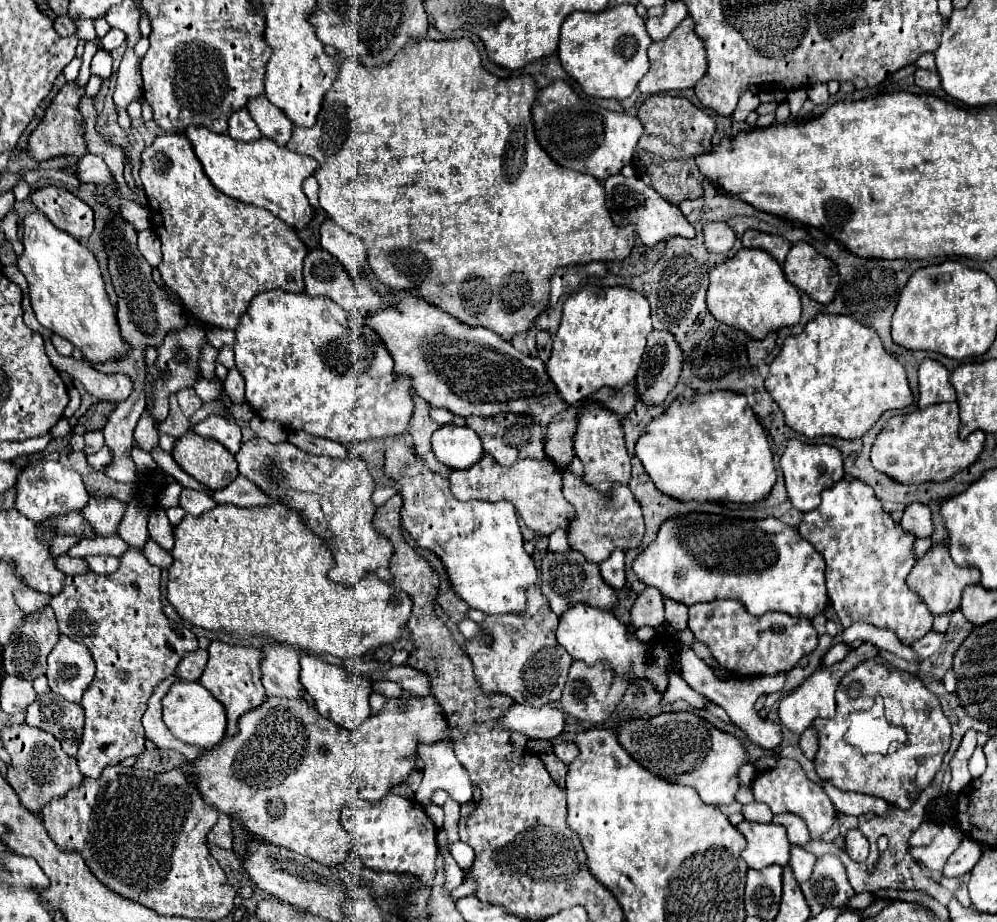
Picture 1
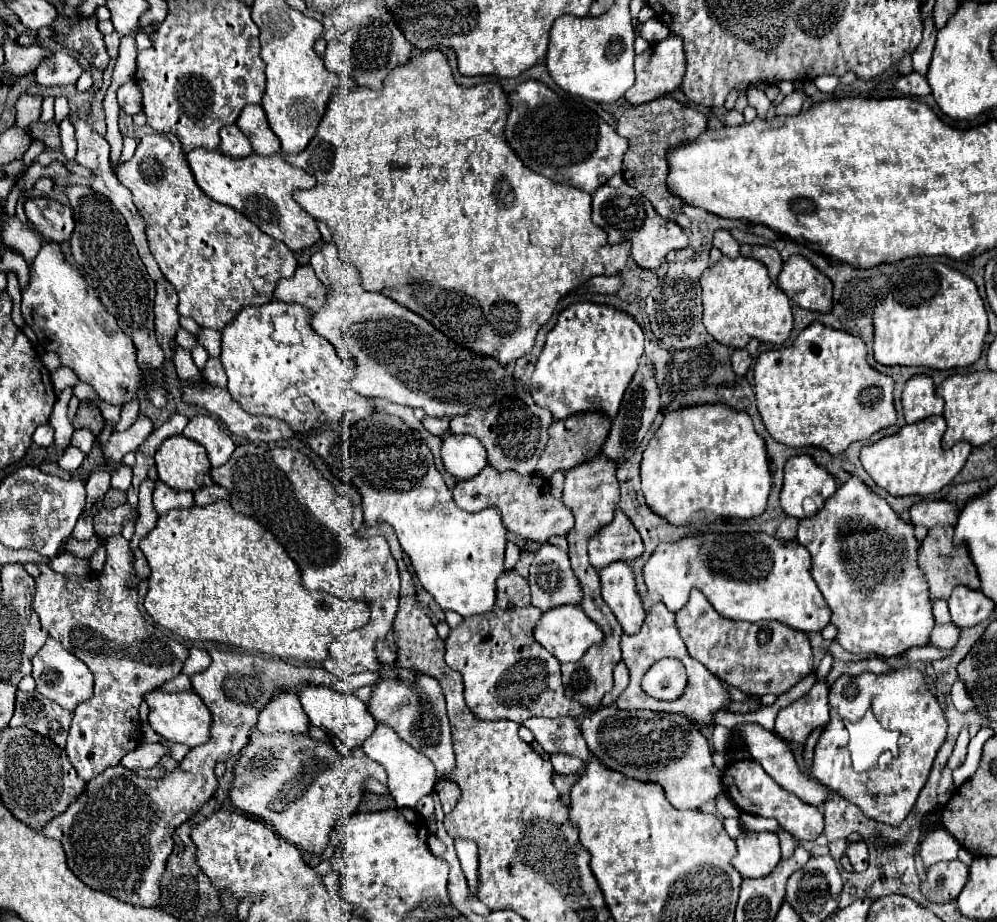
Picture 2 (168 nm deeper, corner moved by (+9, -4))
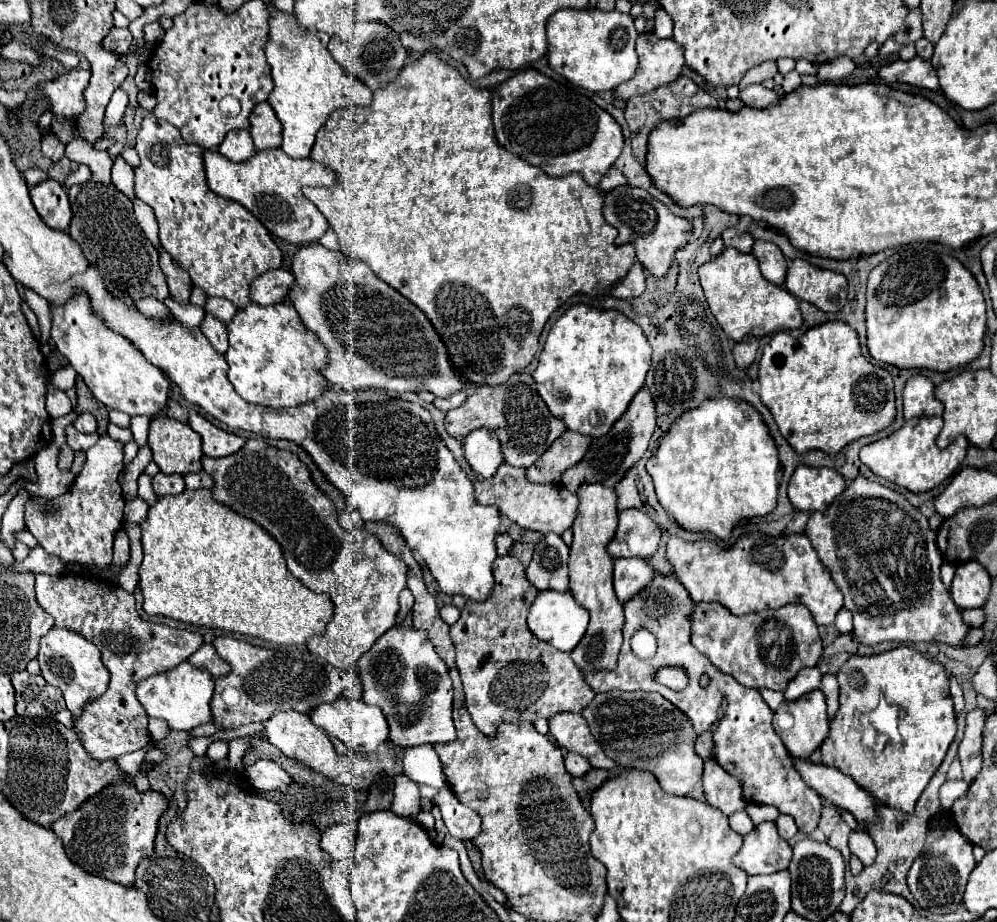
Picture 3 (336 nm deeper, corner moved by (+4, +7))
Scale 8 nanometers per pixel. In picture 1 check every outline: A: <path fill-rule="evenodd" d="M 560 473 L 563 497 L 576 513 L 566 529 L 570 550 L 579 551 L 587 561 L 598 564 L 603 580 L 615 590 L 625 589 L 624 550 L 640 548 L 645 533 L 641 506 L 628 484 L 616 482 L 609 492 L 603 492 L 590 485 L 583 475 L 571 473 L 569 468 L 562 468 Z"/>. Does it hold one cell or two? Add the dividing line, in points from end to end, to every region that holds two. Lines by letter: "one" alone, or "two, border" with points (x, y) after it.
A: two, border (623, 550), (615, 548), (606, 558), (597, 563)

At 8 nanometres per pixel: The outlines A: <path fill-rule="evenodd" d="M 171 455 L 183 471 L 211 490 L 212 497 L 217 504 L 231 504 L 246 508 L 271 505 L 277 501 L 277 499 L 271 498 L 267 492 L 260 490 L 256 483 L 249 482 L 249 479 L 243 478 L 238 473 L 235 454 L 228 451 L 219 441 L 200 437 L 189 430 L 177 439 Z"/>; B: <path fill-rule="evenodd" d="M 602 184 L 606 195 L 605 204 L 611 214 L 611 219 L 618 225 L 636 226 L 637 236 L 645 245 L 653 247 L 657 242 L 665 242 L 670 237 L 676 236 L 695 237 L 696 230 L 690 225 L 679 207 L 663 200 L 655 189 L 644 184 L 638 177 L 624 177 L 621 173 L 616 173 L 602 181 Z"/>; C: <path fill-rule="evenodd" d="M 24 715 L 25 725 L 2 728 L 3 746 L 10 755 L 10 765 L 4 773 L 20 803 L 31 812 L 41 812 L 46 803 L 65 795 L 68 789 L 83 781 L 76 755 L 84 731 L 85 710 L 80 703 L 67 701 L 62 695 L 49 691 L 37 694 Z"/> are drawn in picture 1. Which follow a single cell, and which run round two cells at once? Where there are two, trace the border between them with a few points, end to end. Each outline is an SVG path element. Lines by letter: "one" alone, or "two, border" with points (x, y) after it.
A: two, border (240, 474), (223, 488), (212, 492)
B: one
C: two, border (26, 724), (50, 732), (58, 741), (60, 747), (75, 757)

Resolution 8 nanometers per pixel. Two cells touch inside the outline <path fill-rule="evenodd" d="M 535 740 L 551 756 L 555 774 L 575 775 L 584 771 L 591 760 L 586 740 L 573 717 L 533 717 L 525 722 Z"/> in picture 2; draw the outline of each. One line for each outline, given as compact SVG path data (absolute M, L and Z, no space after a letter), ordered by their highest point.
M533 717L525 722L526 728L534 734L535 740L546 753L570 755L584 764L591 760L586 740L573 717Z
M552 754L549 760L552 762L555 774L559 775L568 776L580 774L585 768L585 764L582 760L570 755Z

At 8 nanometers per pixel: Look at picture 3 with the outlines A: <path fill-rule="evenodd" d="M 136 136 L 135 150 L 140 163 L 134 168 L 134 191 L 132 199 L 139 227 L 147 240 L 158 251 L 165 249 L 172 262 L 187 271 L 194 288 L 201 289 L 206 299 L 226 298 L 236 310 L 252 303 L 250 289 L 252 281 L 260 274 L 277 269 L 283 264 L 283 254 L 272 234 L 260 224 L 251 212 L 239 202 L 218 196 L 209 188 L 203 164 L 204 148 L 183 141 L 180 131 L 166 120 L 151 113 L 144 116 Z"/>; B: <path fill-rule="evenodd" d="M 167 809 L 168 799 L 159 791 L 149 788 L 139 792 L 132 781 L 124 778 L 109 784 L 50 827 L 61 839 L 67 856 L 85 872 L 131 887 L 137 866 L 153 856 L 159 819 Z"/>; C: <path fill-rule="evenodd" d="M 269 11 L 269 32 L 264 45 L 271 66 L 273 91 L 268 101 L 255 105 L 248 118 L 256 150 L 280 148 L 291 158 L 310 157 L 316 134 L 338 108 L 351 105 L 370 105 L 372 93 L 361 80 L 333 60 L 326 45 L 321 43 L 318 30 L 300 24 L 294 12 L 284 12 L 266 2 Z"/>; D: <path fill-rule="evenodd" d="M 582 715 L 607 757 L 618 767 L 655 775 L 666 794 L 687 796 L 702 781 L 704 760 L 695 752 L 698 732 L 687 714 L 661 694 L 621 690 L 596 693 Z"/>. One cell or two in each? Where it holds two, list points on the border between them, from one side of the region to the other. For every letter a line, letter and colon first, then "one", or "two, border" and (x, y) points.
A: two, border (136, 197), (154, 211), (158, 225), (159, 244), (162, 248)
B: one
C: two, border (268, 101), (281, 125), (281, 146)
D: one

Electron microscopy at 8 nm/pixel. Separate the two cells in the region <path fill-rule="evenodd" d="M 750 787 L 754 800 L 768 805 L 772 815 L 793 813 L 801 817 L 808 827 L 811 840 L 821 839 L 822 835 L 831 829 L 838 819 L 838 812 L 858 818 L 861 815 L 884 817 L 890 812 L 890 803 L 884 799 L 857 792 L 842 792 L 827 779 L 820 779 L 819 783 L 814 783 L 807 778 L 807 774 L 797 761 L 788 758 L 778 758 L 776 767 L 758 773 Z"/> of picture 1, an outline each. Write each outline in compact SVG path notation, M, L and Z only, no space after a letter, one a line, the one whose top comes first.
M778 758L777 766L758 773L750 787L754 800L768 805L772 815L793 813L801 817L808 827L811 840L821 839L838 819L838 811L832 799L825 793L820 783L814 783L807 778L807 774L795 760Z
M820 779L819 783L829 798L832 799L837 811L845 815L855 815L858 818L861 815L884 817L890 812L890 803L887 803L884 799L857 792L842 792L836 789L833 783L827 779Z

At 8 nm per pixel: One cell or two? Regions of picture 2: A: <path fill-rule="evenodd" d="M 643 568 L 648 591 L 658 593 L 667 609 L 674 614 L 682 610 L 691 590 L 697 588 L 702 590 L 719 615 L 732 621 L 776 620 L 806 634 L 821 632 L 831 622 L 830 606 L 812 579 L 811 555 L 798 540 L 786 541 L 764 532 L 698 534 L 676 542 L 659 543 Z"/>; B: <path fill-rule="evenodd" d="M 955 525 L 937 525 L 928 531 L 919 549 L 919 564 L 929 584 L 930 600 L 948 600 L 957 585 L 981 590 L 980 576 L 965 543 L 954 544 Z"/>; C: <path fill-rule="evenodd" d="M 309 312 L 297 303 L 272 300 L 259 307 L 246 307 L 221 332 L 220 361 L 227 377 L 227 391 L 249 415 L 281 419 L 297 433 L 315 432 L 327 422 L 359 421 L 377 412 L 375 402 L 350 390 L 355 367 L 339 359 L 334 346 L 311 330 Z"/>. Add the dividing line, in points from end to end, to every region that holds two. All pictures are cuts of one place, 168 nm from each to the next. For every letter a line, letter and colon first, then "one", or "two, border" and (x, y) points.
A: one
B: one
C: one

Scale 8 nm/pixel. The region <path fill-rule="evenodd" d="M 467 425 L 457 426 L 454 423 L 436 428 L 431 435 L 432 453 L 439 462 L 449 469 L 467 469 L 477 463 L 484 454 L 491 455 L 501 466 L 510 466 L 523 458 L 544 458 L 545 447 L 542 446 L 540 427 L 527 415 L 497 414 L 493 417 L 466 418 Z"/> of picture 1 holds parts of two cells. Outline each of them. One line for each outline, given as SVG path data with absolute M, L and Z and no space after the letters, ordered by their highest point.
M497 414L493 417L466 418L467 425L475 431L483 445L484 454L491 455L501 466L510 466L523 458L544 458L545 447L542 446L540 427L536 426L534 419L527 415Z
M454 423L436 428L431 435L432 453L449 469L467 469L484 455L483 445L470 427Z

